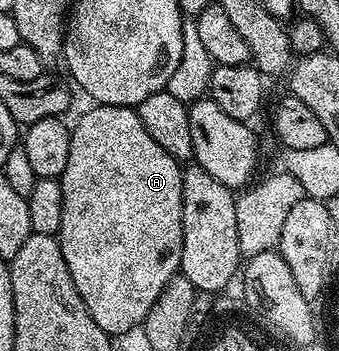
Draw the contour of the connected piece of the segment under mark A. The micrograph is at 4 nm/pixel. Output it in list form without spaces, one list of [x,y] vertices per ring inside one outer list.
[[[95,104],[78,122],[73,122],[70,130],[70,146],[68,147],[68,167],[64,167],[61,175],[62,194],[64,195],[64,211],[66,220],[60,223],[57,239],[62,248],[64,263],[68,267],[68,275],[72,275],[72,283],[76,283],[76,291],[80,291],[80,299],[84,299],[84,307],[88,307],[88,315],[96,319],[96,327],[104,332],[130,333],[145,322],[148,311],[152,311],[152,303],[160,299],[160,291],[182,267],[182,170],[183,166],[148,131],[144,131],[144,123],[140,123],[137,112],[125,105]]]

